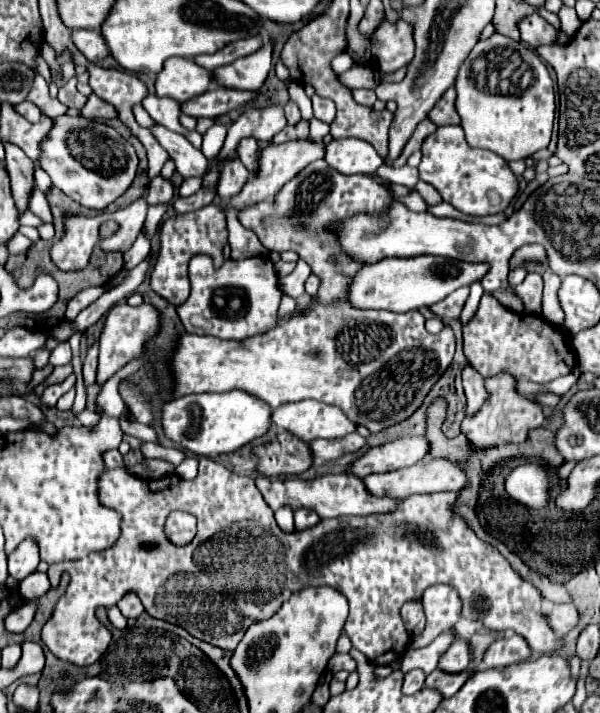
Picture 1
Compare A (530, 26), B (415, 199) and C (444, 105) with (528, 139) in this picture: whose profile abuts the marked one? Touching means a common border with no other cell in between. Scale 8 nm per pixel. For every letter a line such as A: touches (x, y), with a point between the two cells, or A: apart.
A: touches (528, 45)
B: apart
C: touches (454, 105)

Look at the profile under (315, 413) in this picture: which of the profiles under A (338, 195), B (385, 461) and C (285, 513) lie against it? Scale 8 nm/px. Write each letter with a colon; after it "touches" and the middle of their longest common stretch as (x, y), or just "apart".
A: touches (322, 402)
B: apart
C: apart

